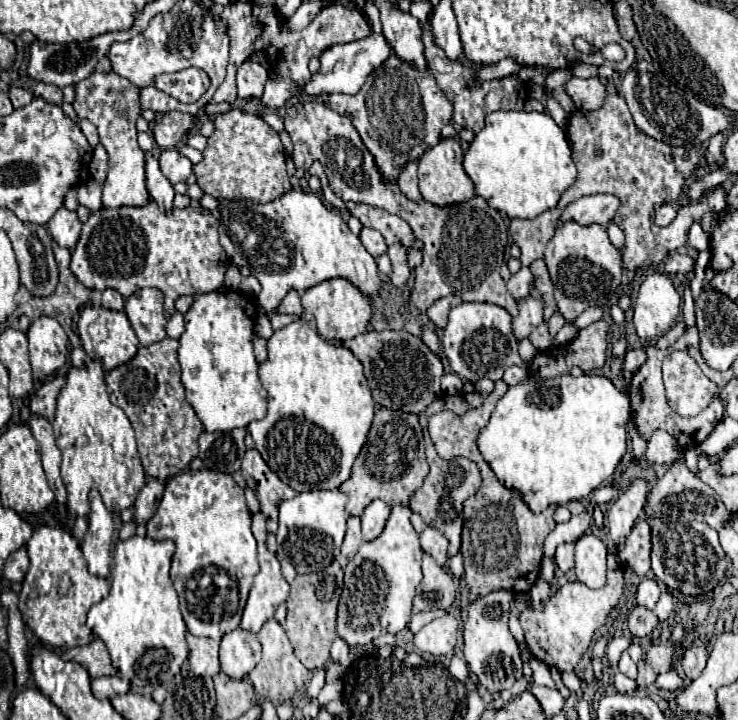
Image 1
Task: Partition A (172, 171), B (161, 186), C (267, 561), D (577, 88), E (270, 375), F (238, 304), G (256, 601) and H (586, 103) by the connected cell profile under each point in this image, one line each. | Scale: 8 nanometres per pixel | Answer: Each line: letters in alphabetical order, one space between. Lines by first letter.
A
B
C G
D H
E
F

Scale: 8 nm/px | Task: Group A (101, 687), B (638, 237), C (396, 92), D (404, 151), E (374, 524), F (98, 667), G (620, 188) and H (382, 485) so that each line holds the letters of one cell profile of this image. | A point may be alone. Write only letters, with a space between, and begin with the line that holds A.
A
B G
C D
E
F
H

